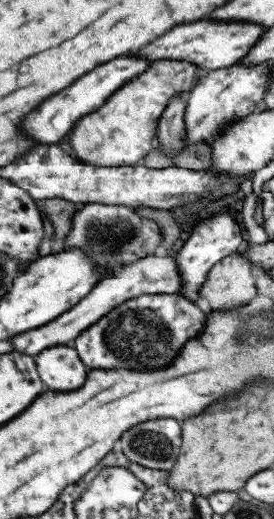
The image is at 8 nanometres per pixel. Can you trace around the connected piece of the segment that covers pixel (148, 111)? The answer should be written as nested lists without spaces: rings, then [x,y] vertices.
[[[157,60],[138,76],[119,88],[100,109],[83,116],[74,125],[70,154],[79,162],[117,167],[136,165],[157,145],[157,126],[168,103],[180,94],[188,94],[200,67],[187,60]]]

